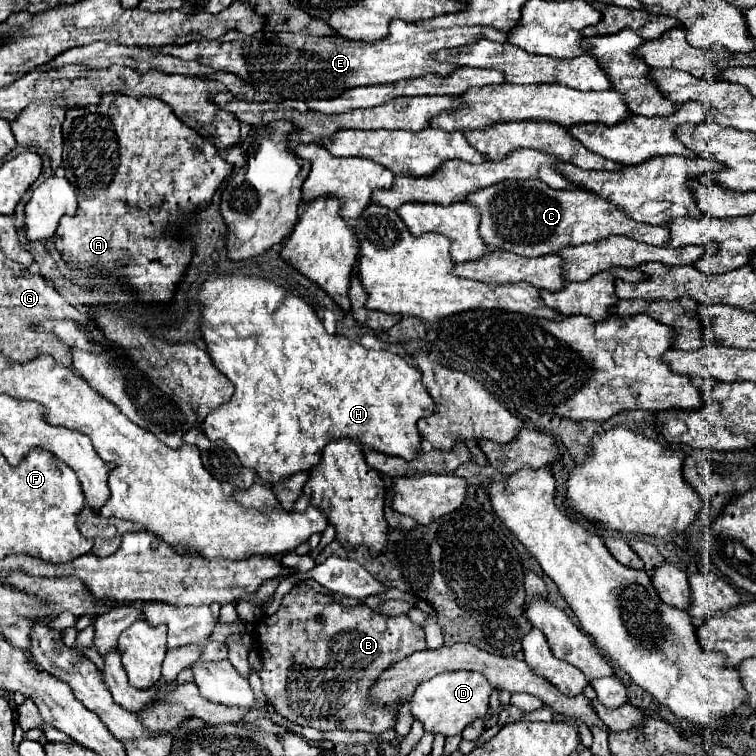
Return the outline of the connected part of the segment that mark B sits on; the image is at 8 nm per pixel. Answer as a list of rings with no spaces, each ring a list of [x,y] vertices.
[[[305,584],[295,586],[283,598],[277,614],[257,622],[257,642],[263,660],[259,678],[263,682],[263,692],[277,714],[293,724],[311,726],[317,730],[361,730],[373,734],[393,730],[397,720],[397,712],[369,702],[369,688],[373,686],[375,678],[379,678],[379,674],[393,662],[399,662],[417,650],[427,650],[423,628],[411,622],[407,616],[385,616],[365,604],[343,606]]]

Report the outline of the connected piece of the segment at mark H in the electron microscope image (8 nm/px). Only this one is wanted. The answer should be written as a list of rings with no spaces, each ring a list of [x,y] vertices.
[[[221,276],[215,280],[207,280],[199,294],[199,304],[201,304],[201,312],[203,312],[203,320],[201,320],[201,332],[203,332],[203,340],[207,344],[207,352],[213,360],[213,364],[233,382],[235,386],[235,394],[233,394],[233,402],[231,404],[221,404],[213,414],[209,414],[205,418],[205,422],[201,424],[201,430],[211,438],[211,440],[225,440],[235,454],[239,456],[241,464],[245,468],[251,468],[259,474],[261,480],[269,482],[269,484],[277,484],[285,478],[291,478],[297,472],[311,472],[319,462],[321,462],[321,452],[323,448],[335,440],[335,438],[351,438],[353,442],[359,442],[371,450],[383,452],[383,454],[391,454],[391,456],[399,456],[403,460],[413,460],[417,458],[419,450],[421,450],[421,434],[417,430],[417,422],[421,418],[427,418],[435,412],[435,402],[431,400],[431,396],[427,394],[423,382],[421,382],[421,372],[417,368],[411,368],[401,356],[391,354],[387,350],[367,350],[365,346],[361,346],[355,340],[349,340],[345,336],[333,336],[327,334],[321,320],[317,318],[317,314],[313,312],[313,308],[309,304],[305,304],[301,298],[293,296],[291,292],[287,292],[285,288],[267,282],[263,278],[251,278],[251,276]]]

